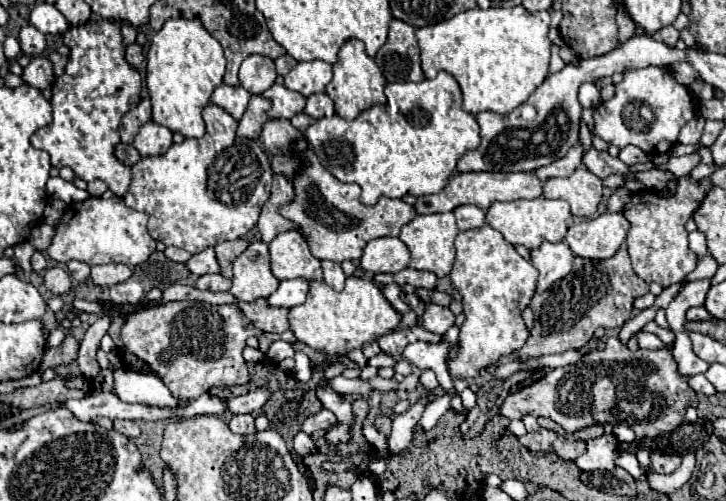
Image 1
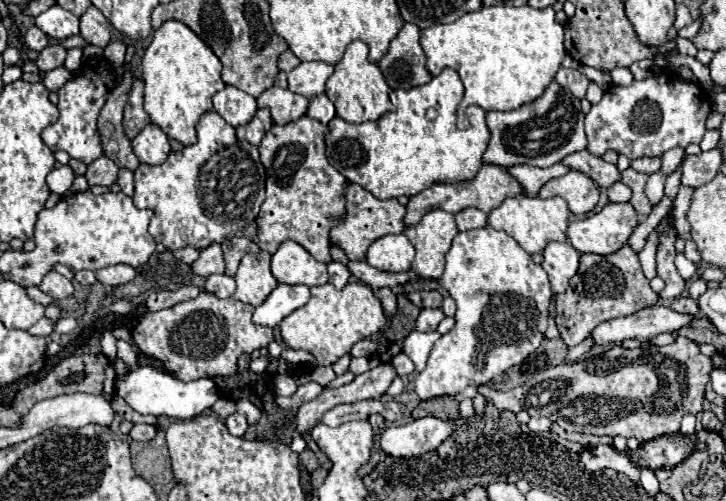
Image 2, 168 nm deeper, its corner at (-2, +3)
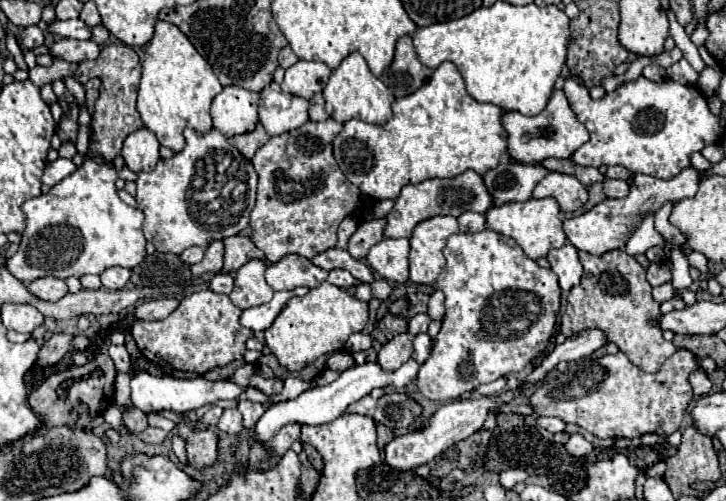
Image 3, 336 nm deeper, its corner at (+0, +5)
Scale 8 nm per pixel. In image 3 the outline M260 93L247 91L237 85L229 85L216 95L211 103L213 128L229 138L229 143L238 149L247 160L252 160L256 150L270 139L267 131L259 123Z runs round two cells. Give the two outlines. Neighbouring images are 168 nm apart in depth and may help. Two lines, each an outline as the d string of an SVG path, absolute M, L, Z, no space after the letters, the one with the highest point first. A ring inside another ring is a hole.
M229 85L211 103L213 128L231 138L254 131L259 122L260 93Z
M258 122L254 131L231 137L229 138L229 143L234 146L235 149L238 149L244 158L252 160L256 150L262 147L262 145L265 145L268 139L270 139L270 135L265 131L262 124Z

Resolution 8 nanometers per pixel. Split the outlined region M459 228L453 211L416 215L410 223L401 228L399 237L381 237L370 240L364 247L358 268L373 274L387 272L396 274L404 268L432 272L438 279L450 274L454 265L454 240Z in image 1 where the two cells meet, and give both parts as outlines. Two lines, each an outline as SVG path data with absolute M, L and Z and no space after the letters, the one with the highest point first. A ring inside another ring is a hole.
M453 211L416 215L410 223L401 228L399 235L411 255L409 267L432 272L438 279L449 275L454 265L454 240L457 234L459 234L459 228Z
M381 237L370 240L364 247L358 268L373 274L396 274L409 267L408 248L399 237Z

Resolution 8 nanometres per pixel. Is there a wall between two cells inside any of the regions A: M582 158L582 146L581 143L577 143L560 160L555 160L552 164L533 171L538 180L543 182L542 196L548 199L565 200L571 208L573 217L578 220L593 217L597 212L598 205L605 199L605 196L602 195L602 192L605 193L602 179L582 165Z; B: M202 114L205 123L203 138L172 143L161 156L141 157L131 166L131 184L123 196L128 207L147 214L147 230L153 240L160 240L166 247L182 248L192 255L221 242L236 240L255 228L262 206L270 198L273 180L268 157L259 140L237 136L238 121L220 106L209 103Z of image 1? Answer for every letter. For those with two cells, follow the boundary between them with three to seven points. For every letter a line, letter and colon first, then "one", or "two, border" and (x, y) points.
A: two, border (581, 165), (567, 176), (552, 177), (543, 183)
B: one

